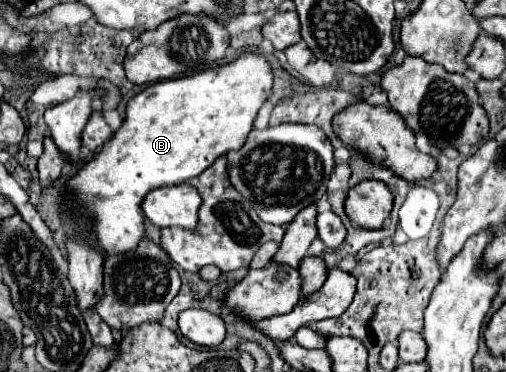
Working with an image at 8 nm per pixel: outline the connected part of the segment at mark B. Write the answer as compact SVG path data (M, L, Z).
M242 53L232 63L204 69L182 79L158 81L130 99L124 125L102 147L102 151L96 153L96 157L68 181L68 189L74 195L72 205L84 211L94 221L94 235L100 249L104 253L126 253L130 249L136 249L140 239L144 237L144 215L140 203L150 189L186 183L226 151L240 149L254 125L260 107L272 91L272 81L272 67L264 55Z

